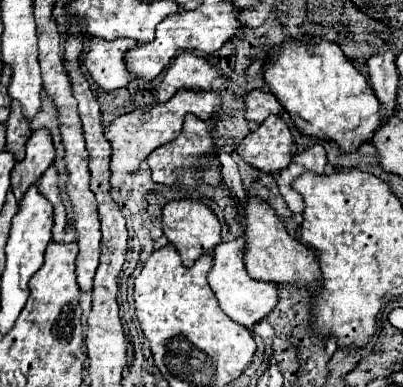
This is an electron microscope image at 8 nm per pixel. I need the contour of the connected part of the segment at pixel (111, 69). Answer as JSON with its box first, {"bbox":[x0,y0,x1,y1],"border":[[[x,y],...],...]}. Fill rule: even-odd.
{"bbox":[84,40,136,90],"border":[[[92,40],[86,54],[84,66],[88,68],[94,82],[104,90],[118,90],[130,82],[130,72],[126,68],[126,52],[136,48],[134,40]]]}

